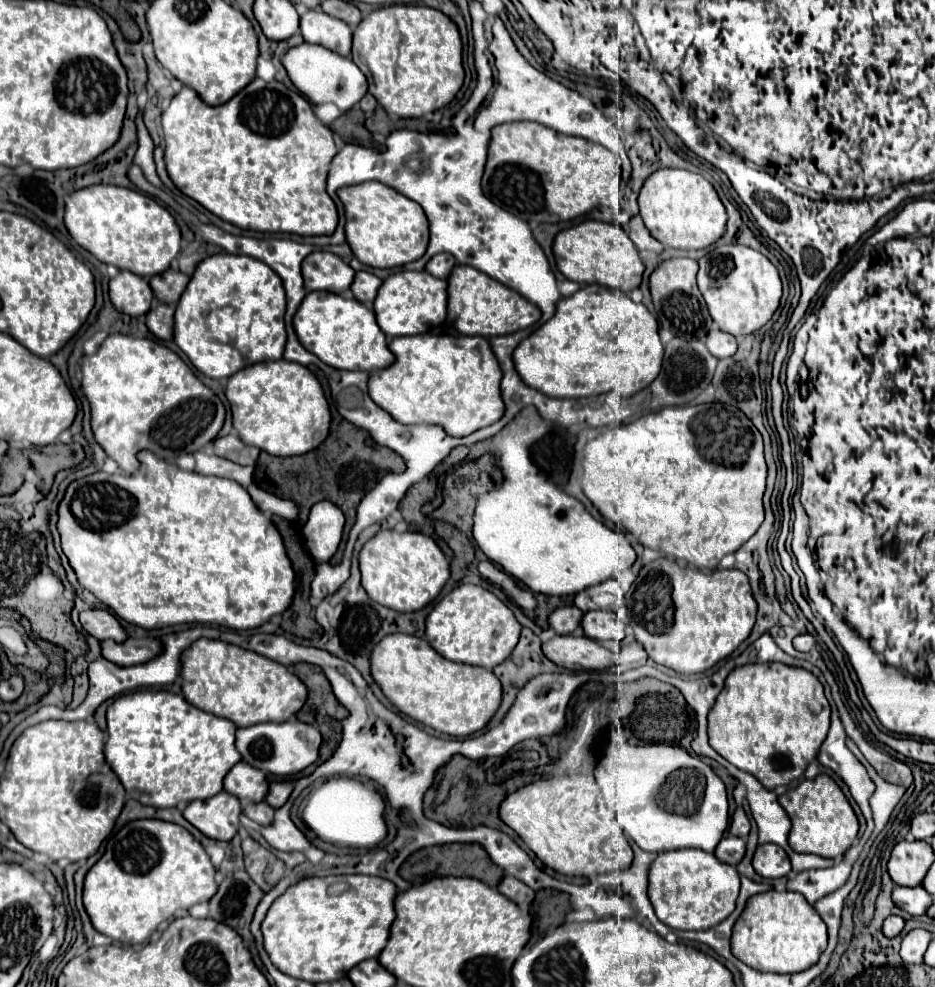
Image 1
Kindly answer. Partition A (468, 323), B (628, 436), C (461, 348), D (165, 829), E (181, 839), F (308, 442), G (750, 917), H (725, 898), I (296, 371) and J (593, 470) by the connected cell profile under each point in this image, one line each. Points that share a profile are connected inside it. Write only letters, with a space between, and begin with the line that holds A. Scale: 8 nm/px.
A
B J
C
D E
F I
G
H

